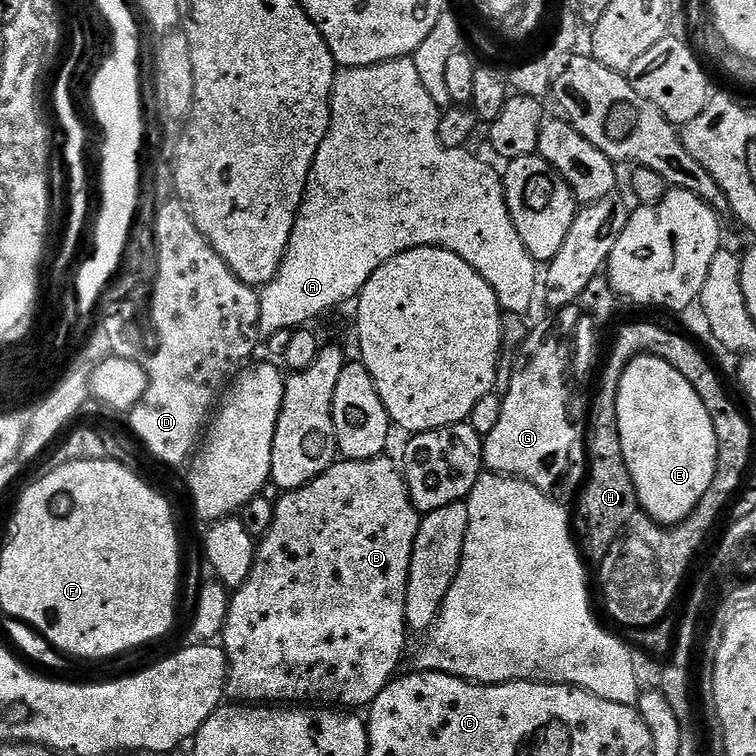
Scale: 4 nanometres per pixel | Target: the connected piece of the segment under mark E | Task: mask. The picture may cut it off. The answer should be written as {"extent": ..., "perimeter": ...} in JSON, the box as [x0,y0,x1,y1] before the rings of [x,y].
{"extent":[617,354,720,526],"perimeter":[[[655,354],[635,356],[630,362],[630,366],[626,366],[626,370],[622,374],[622,382],[618,386],[617,420],[618,434],[622,438],[622,454],[626,458],[630,478],[634,482],[636,493],[640,499],[640,508],[661,526],[683,524],[686,517],[698,506],[698,502],[702,502],[706,490],[710,490],[710,482],[714,482],[716,477],[716,461],[720,459],[720,447],[718,438],[714,434],[714,422],[710,418],[706,406],[702,406],[702,398],[698,398],[698,390],[694,390],[694,386],[690,386],[690,382],[686,382],[686,378],[682,378],[682,374],[678,374],[678,370],[674,370],[674,366],[670,366],[670,362],[666,362],[663,356]]]}

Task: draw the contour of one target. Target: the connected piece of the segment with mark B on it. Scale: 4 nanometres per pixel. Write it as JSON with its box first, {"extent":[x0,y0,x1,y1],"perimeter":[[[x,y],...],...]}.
{"extent":[222,455,422,710],"perimeter":[[[387,455],[376,456],[373,460],[346,460],[330,465],[314,482],[305,488],[286,492],[275,501],[274,522],[270,530],[259,541],[256,561],[250,570],[250,578],[231,593],[228,601],[228,617],[222,633],[222,647],[228,655],[228,687],[240,702],[283,702],[288,706],[339,706],[344,710],[360,710],[371,705],[378,694],[397,675],[396,667],[404,656],[404,643],[410,637],[406,618],[406,594],[410,558],[414,550],[414,538],[418,538],[418,526],[422,519],[416,511],[408,493],[404,474],[399,463],[388,460]]]}

